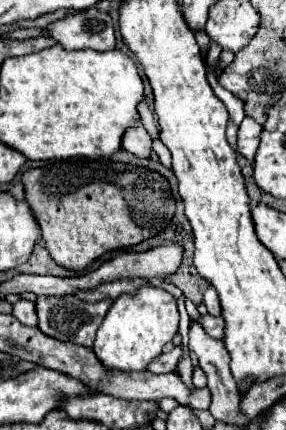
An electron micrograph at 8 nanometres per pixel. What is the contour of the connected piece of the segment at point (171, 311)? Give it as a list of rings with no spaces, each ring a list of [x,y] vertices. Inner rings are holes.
[[[140,287],[134,295],[118,297],[112,303],[112,309],[106,313],[98,333],[96,341],[92,345],[96,357],[106,369],[134,373],[134,371],[146,371],[146,367],[162,355],[162,349],[178,331],[178,307],[176,299],[158,287]]]

